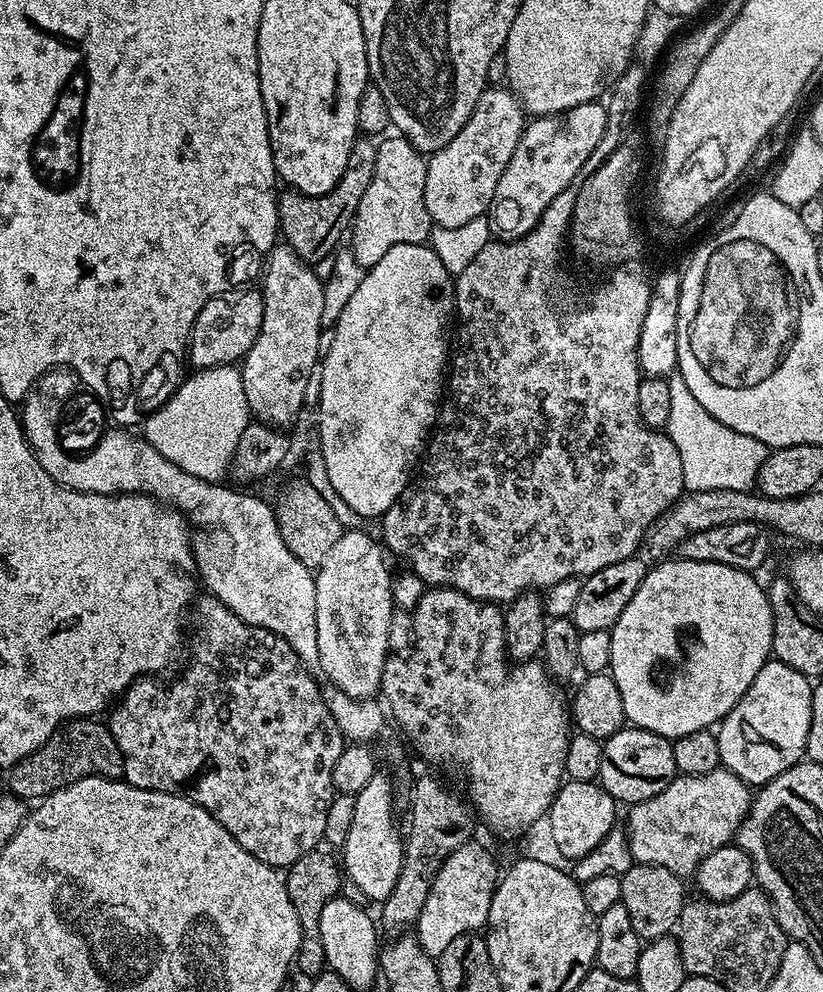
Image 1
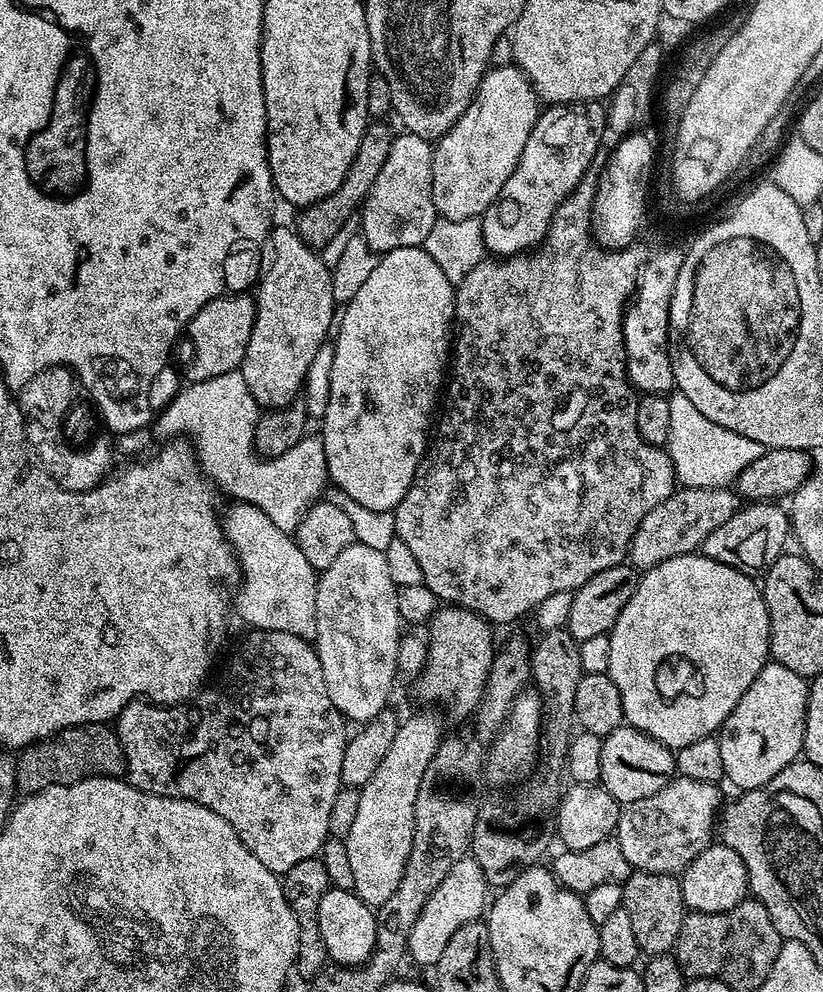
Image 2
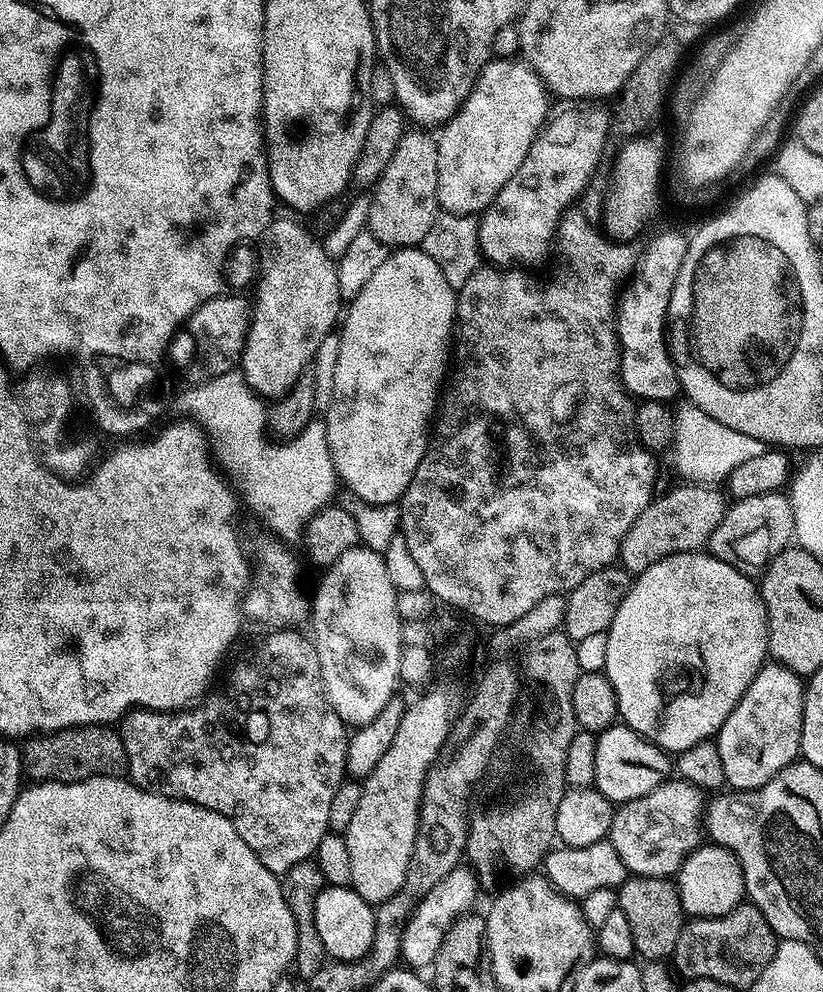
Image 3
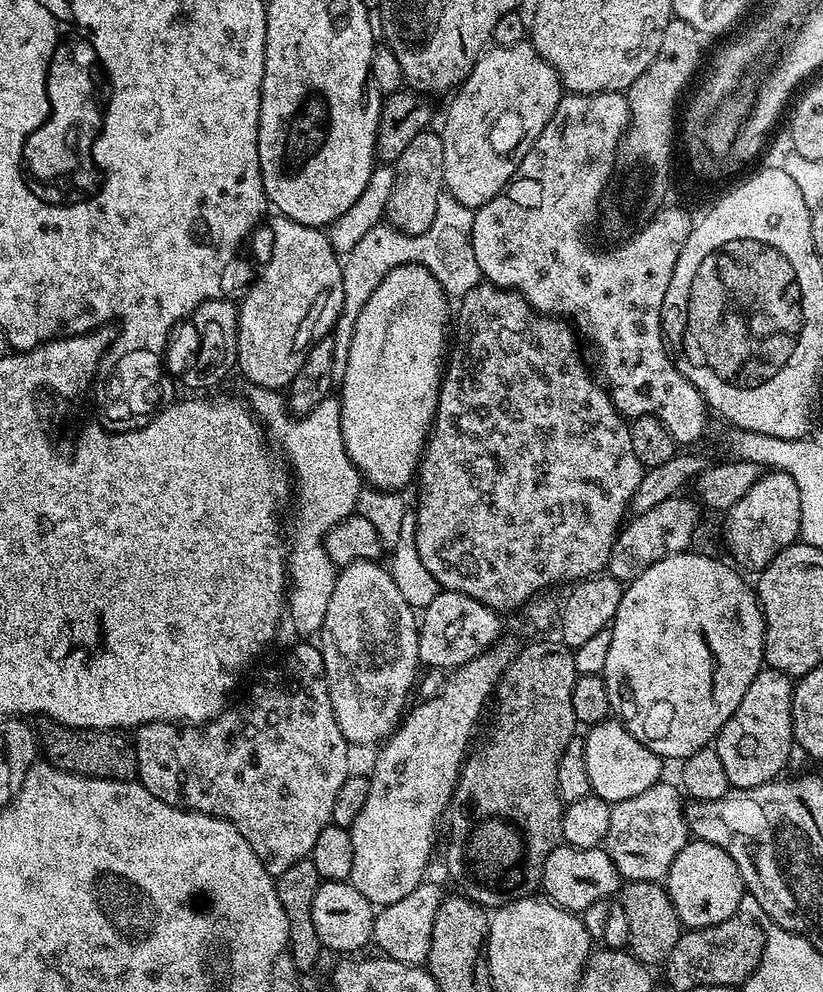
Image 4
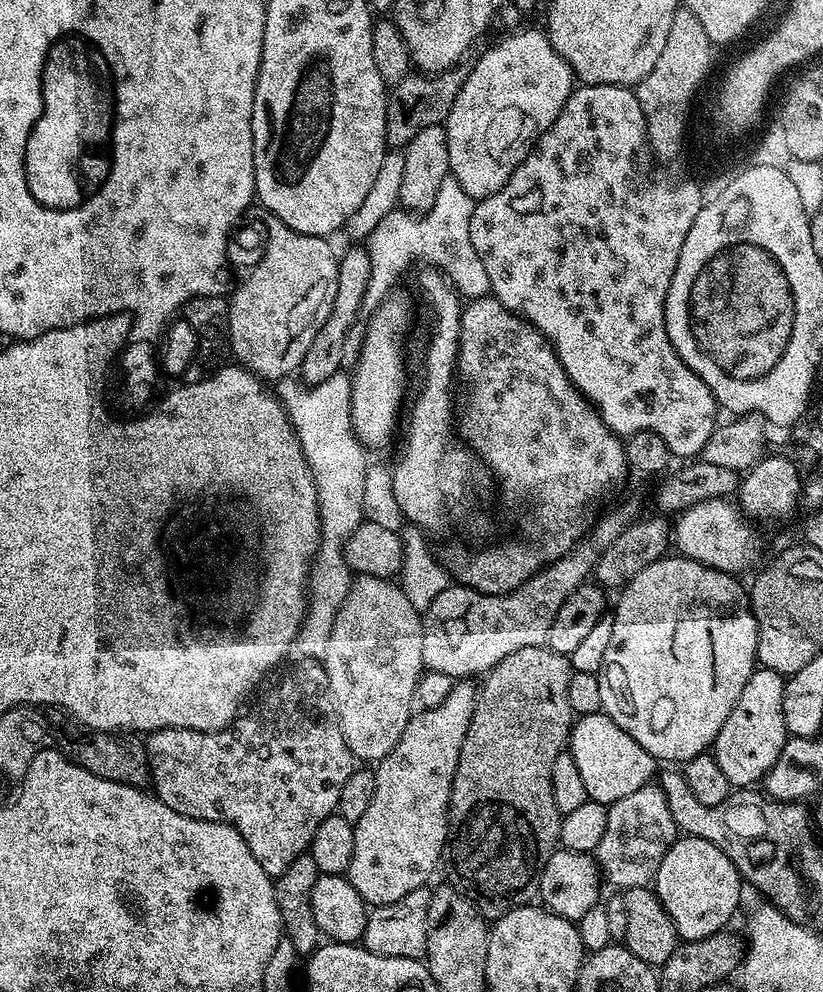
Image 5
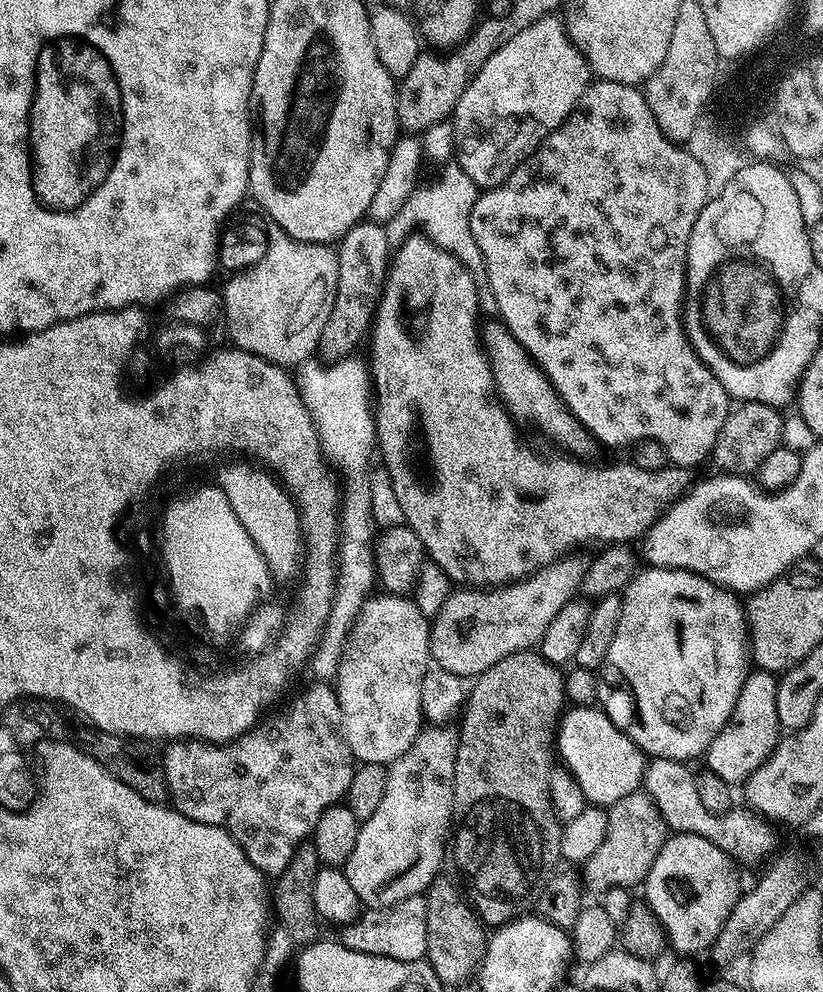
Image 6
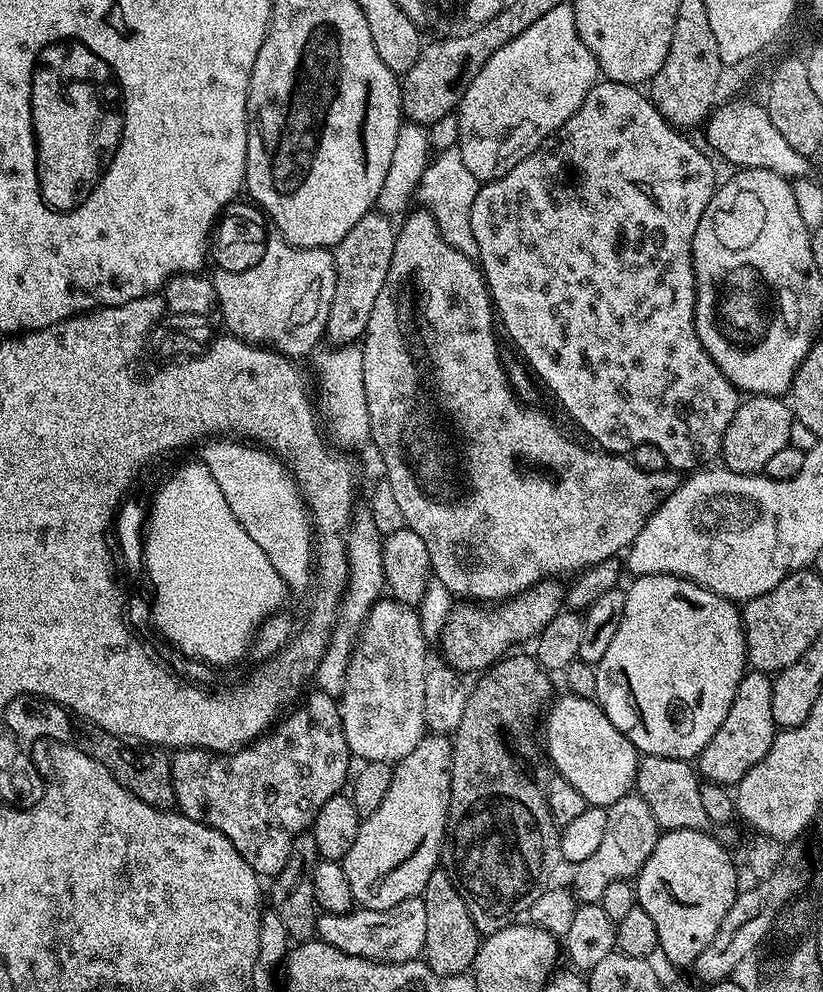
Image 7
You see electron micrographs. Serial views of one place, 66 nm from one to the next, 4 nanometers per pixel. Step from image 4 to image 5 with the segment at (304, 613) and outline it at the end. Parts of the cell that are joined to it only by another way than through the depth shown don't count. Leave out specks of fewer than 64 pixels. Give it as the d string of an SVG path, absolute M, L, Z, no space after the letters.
M347 371L336 372L330 378L326 378L326 382L318 382L311 386L301 386L295 379L285 378L279 381L278 399L288 411L288 421L296 431L296 439L300 441L304 457L312 471L320 507L320 550L316 554L316 565L310 572L312 581L306 584L308 595L306 611L301 626L296 632L294 648L297 653L301 652L299 654L301 657L323 661L326 646L330 646L330 630L334 626L334 618L352 588L354 573L344 563L344 545L348 543L350 534L366 519L363 494L370 457L364 445L360 443L360 439L357 438L352 425L352 378Z

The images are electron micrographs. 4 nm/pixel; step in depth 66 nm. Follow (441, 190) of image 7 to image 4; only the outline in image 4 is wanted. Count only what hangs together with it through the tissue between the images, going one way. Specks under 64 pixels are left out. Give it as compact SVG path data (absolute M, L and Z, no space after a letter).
M441 194L438 198L438 210L434 214L434 222L430 230L422 234L408 236L387 222L376 224L343 257L343 319L348 322L356 320L362 306L366 306L370 294L374 294L378 282L382 282L382 278L386 278L390 270L403 264L421 264L434 274L434 278L438 278L438 282L449 297L464 297L482 280L478 258L474 258L472 245L472 227L475 217L476 213L473 209L462 206L462 202L458 202L453 196Z

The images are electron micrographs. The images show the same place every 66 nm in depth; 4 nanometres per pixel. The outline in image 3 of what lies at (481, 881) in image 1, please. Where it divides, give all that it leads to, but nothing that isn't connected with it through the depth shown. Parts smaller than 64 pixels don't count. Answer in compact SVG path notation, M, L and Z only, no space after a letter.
M458 866L450 874L446 874L446 878L442 878L442 882L438 882L438 886L430 890L430 894L417 902L400 935L400 955L409 969L424 970L432 965L438 954L438 946L442 946L446 930L457 917L471 909L468 907L475 902L476 892L478 893L476 873L471 867Z

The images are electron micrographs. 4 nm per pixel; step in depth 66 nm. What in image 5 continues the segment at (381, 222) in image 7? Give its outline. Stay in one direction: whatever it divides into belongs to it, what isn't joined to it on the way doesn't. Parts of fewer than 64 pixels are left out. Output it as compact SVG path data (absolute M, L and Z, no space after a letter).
M352 247L354 248L350 249L345 256L343 253L338 260L340 269L338 270L338 294L334 294L334 310L330 310L330 318L326 318L326 322L322 322L322 330L318 330L318 334L314 334L314 342L310 342L310 350L306 350L306 358L302 358L298 369L299 379L308 386L326 382L326 378L330 378L345 367L344 351L348 348L348 335L351 334L356 319L361 319L362 316L362 294L366 294L366 282L370 282L370 258L367 247Z

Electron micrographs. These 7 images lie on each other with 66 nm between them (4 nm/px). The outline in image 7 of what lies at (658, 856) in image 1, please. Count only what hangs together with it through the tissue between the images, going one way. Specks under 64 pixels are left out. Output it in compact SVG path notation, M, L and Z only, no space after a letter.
M635 794L623 796L607 809L606 831L598 850L594 850L594 854L590 854L586 862L577 864L571 869L570 888L580 904L598 904L610 882L631 881L636 877L642 870L646 858L654 854L654 846L662 831L654 814L650 814L650 806L646 806L646 802L640 796Z

